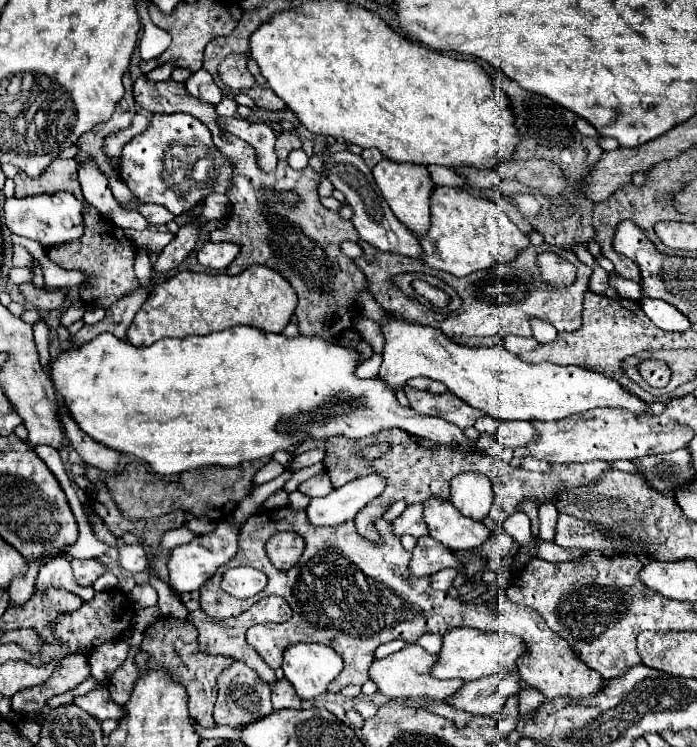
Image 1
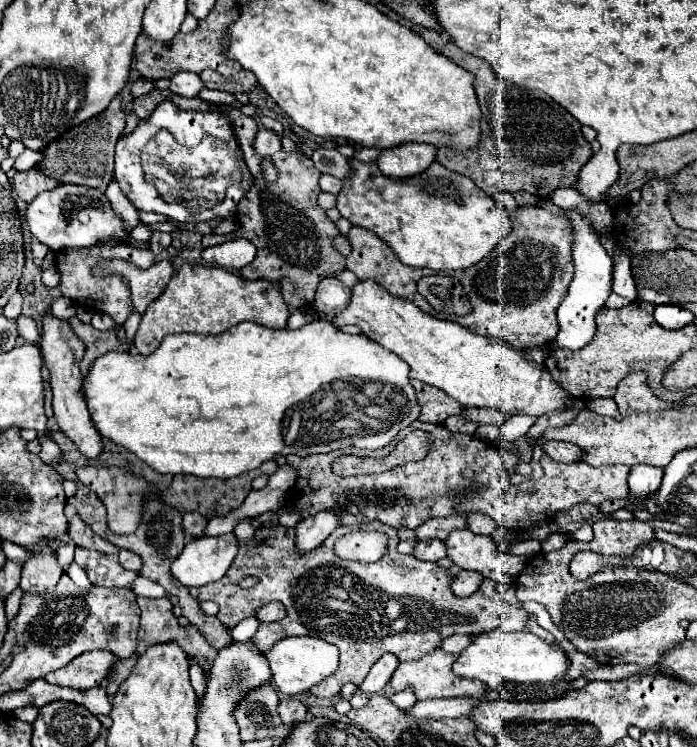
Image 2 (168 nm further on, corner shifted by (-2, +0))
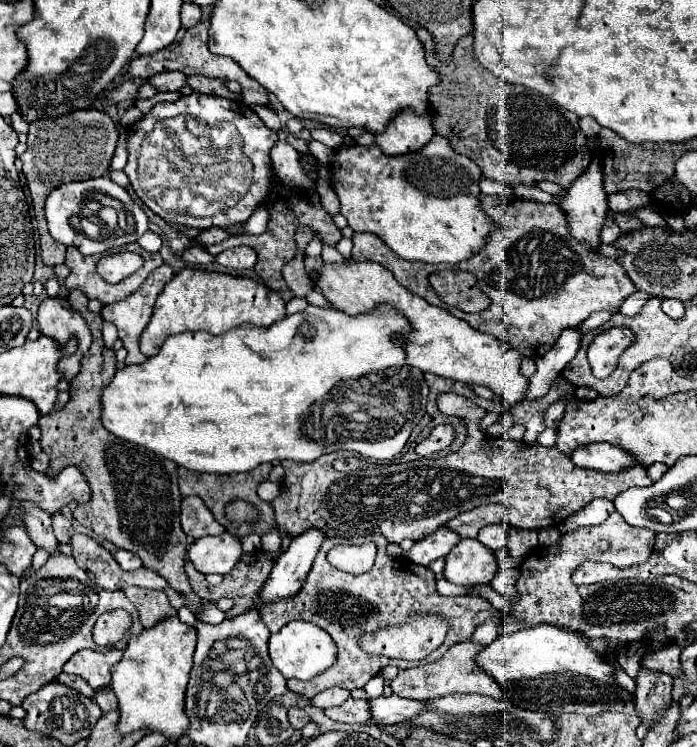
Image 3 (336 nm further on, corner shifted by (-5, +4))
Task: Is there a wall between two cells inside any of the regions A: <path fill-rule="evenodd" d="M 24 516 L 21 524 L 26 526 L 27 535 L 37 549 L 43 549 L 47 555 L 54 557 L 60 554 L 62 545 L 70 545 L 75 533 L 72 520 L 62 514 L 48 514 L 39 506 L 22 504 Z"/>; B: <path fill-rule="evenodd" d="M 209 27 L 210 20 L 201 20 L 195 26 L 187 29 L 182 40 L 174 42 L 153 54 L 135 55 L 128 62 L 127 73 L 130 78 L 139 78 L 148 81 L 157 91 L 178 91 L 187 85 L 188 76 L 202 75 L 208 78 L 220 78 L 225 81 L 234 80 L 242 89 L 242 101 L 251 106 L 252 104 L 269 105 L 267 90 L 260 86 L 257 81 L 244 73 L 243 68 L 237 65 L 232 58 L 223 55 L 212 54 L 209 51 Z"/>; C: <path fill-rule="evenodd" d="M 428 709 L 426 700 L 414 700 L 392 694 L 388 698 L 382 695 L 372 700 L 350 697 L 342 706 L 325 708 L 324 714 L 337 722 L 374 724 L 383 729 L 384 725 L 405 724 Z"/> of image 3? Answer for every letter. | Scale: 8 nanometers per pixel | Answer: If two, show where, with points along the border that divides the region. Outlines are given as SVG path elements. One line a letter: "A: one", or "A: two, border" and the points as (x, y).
A: two, border (51, 515), (54, 536), (62, 544)
B: two, border (188, 75), (178, 70), (165, 70), (155, 73), (147, 80)
C: two, border (369, 699), (370, 711), (374, 719), (384, 724)

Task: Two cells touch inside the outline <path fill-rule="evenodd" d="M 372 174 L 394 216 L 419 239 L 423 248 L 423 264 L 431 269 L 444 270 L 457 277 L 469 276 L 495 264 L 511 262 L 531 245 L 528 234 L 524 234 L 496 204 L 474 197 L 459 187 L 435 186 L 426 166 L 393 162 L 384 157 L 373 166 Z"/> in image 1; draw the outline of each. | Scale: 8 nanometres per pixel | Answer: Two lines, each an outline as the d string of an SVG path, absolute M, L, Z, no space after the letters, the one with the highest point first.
M384 157L382 161L373 166L372 174L380 193L392 209L394 216L414 234L416 239L426 237L431 219L430 201L435 187L432 179L430 179L427 167L393 162Z
M435 186L430 201L431 219L426 237L419 239L423 264L431 269L469 276L495 264L511 262L531 245L524 234L500 208L490 201L470 195L459 187Z

